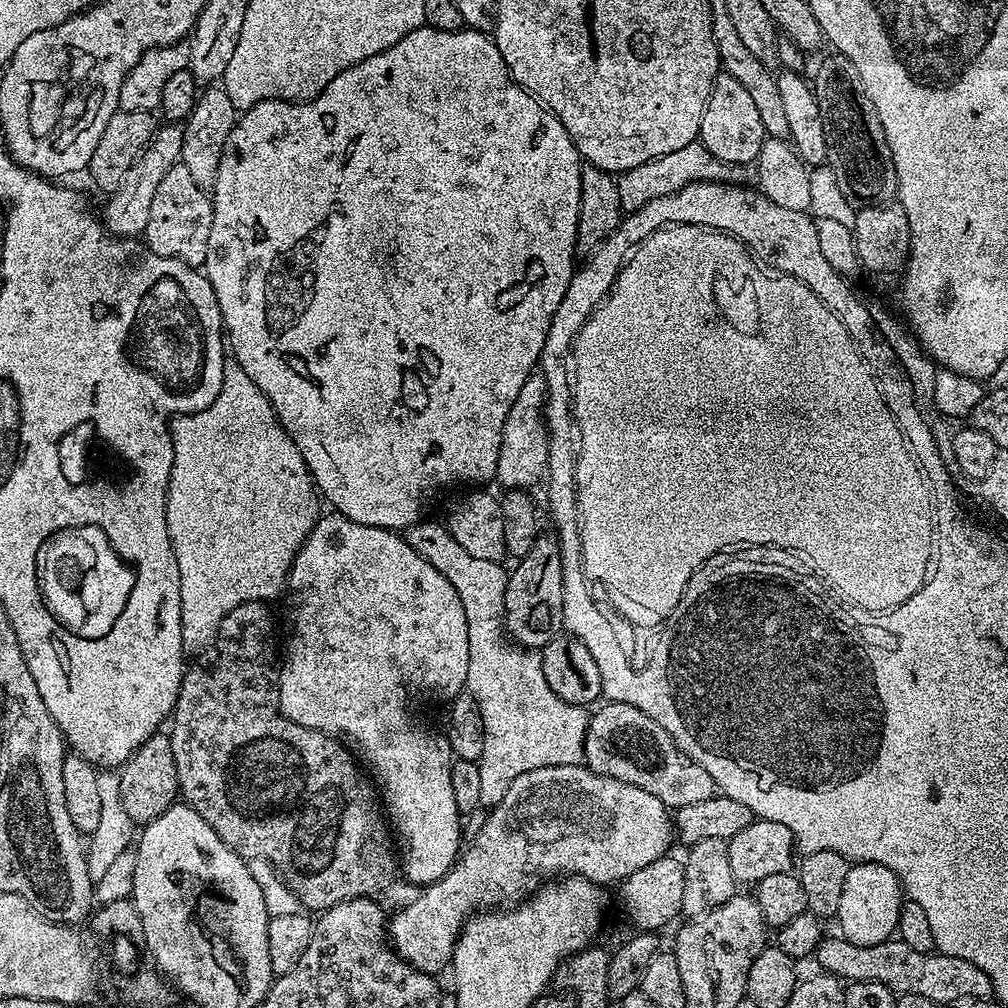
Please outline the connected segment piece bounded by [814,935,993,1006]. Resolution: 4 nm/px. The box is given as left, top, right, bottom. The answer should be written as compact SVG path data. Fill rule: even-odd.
M829 935L816 947L814 960L821 964L827 975L835 976L844 982L865 980L866 982L882 982L891 992L905 996L906 994L922 994L922 998L930 998L942 1006L951 1006L958 998L989 999L993 995L990 978L974 962L966 962L966 958L946 956L933 950L922 953L906 946L899 938L883 940L874 946L858 946L839 935Z

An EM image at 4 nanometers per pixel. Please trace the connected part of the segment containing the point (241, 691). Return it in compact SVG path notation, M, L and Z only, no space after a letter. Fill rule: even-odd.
M260 602L247 603L226 614L220 622L220 629L216 632L214 639L216 661L213 662L208 677L200 680L198 673L189 671L184 677L183 684L180 685L180 697L177 698L175 709L170 717L172 753L180 783L179 795L183 803L194 809L211 826L214 834L218 834L218 838L226 842L226 846L233 848L239 856L244 857L245 861L265 860L270 867L276 868L275 875L283 880L286 887L300 900L301 905L305 909L313 908L313 913L319 914L344 900L368 898L376 894L372 892L380 892L383 888L390 887L396 872L398 876L398 856L397 853L396 856L392 853L394 840L390 835L390 828L386 823L377 789L373 787L369 777L363 771L359 772L361 765L354 759L353 753L337 737L328 736L324 732L306 726L298 726L280 711L278 644L276 648L276 636L272 633L272 616L264 608L266 608L265 605Z

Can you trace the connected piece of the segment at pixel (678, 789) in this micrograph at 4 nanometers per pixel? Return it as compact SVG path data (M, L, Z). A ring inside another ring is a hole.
M611 702L597 707L591 713L584 739L583 763L592 772L600 776L618 778L618 782L626 782L630 786L638 786L638 790L646 790L646 794L654 794L669 809L682 806L694 806L694 802L706 802L717 795L716 783L677 746L642 710L629 704Z

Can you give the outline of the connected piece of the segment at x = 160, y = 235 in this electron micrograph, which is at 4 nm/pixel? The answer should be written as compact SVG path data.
M179 163L166 170L166 178L158 182L154 202L150 202L150 222L146 222L146 230L142 233L146 247L162 258L174 258L189 268L203 269L211 225L212 201L209 193L194 182L193 175L184 164Z

